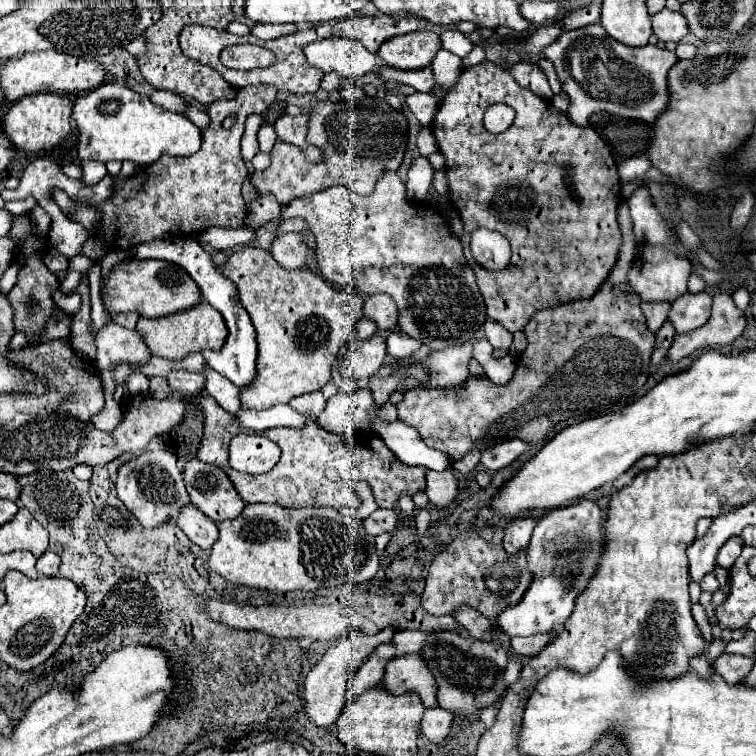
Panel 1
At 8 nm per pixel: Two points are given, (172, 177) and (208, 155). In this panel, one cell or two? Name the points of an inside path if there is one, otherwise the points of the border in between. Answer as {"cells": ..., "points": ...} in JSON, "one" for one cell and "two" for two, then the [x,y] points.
{"cells":"one","points":[[188,166]]}

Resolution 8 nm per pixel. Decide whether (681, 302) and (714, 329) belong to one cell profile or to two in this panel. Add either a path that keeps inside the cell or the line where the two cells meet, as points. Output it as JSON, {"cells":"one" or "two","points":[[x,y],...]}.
{"cells":"two","points":[[676,334],[695,331],[698,327],[702,327],[702,325],[708,322],[713,305],[712,293]]}

